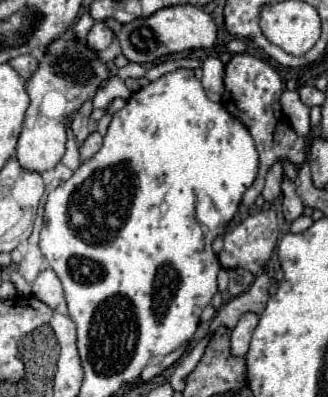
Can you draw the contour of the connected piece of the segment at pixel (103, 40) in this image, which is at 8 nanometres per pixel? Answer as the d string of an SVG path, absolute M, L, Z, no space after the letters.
M97 21L93 25L93 29L89 31L89 35L87 35L87 45L91 45L91 49L101 53L101 51L105 51L111 45L113 39L115 39L115 33L105 23Z

